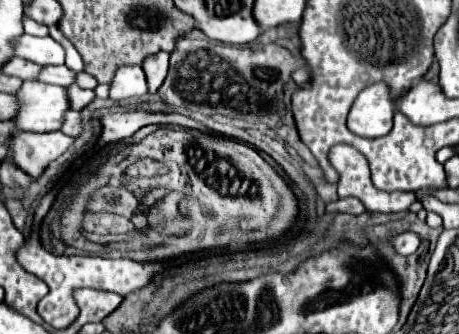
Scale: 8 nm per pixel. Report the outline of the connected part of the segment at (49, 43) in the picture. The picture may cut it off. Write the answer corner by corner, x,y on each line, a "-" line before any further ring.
23,34
21,40
17,40
17,56
31,60
41,66
49,64
65,64
65,50
59,42
55,42
51,36
37,38

